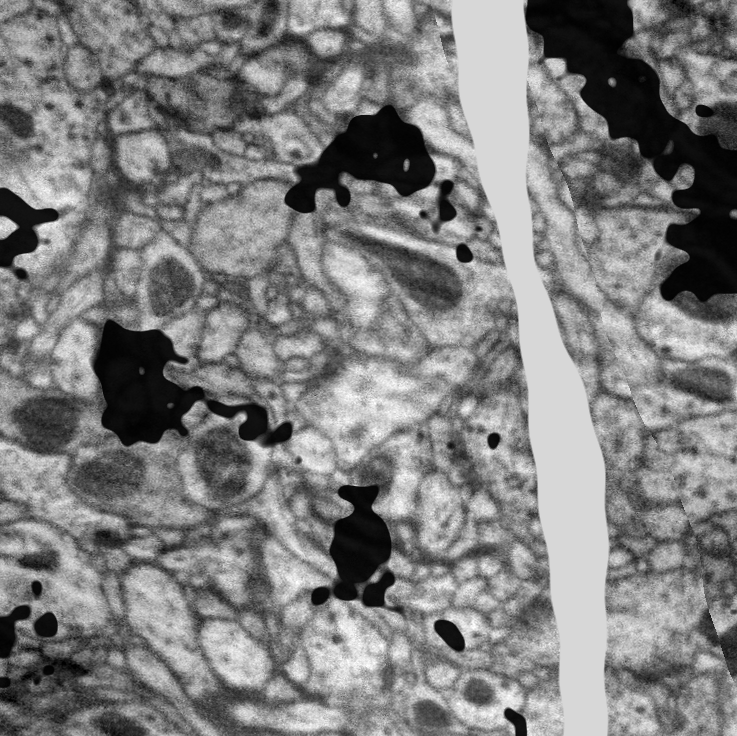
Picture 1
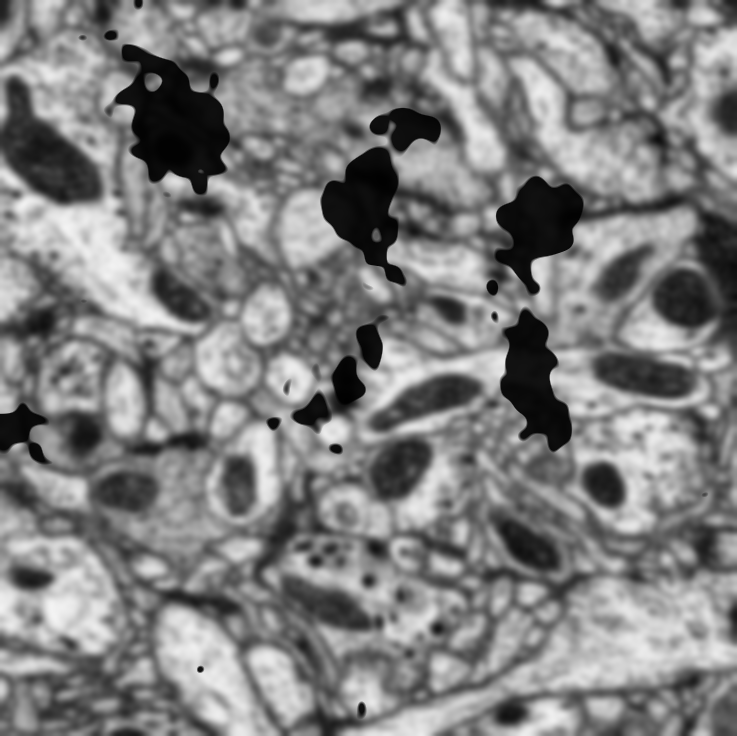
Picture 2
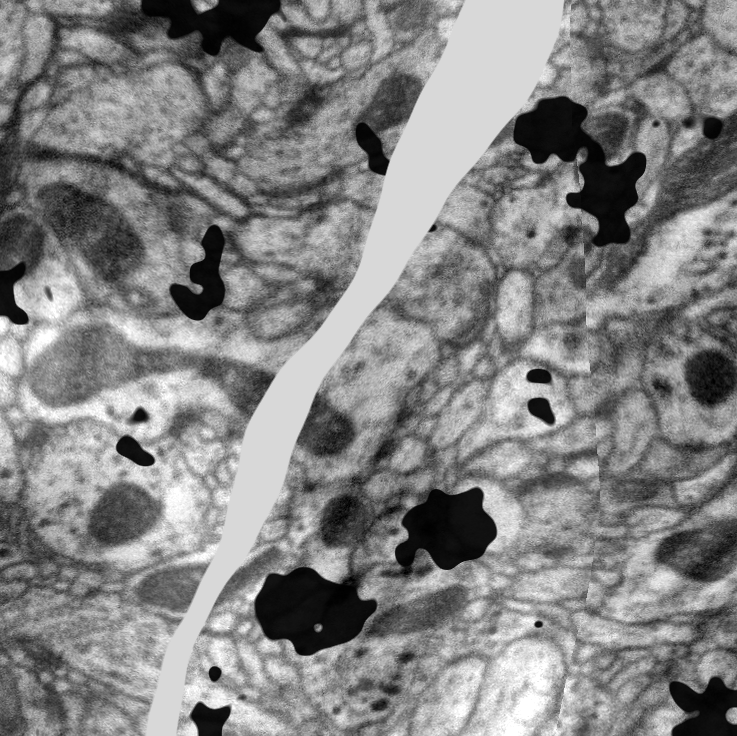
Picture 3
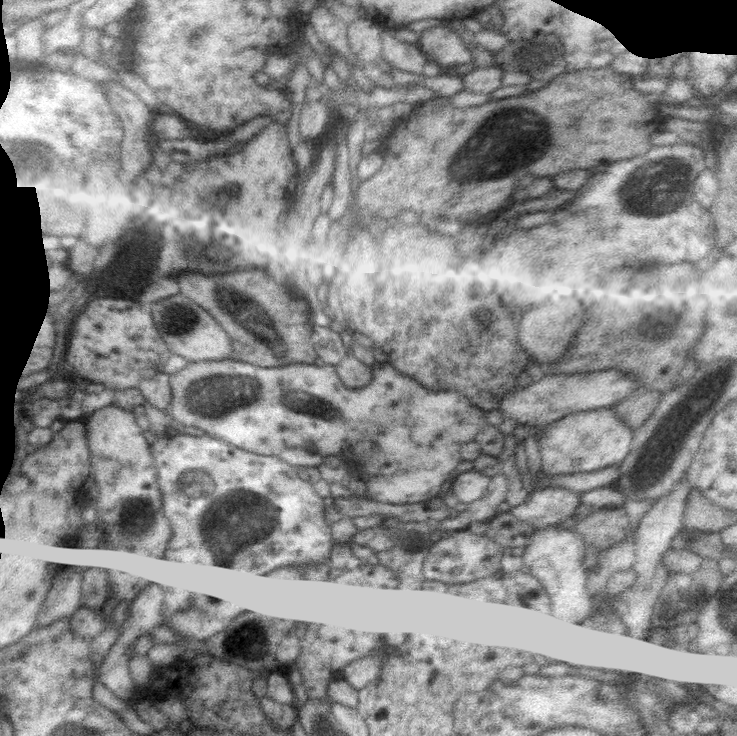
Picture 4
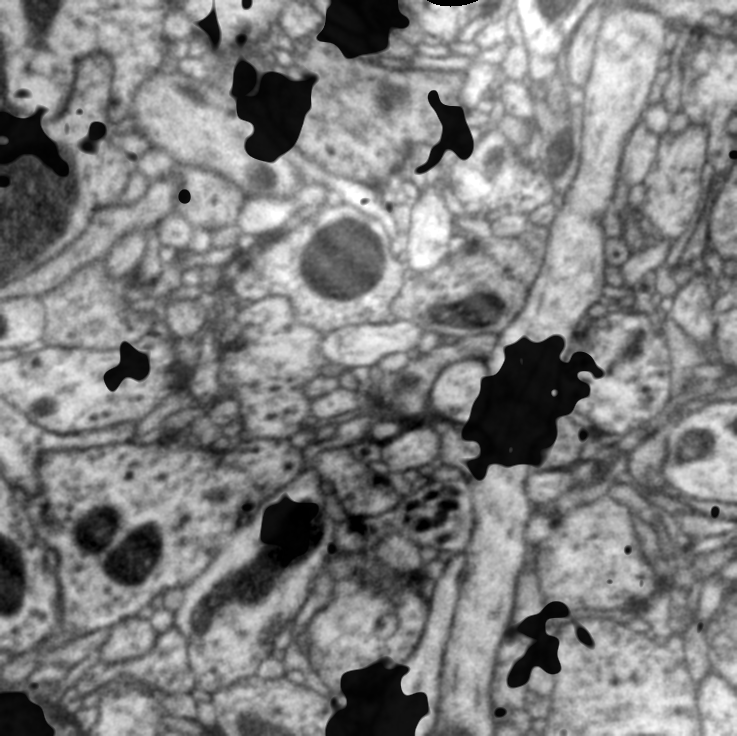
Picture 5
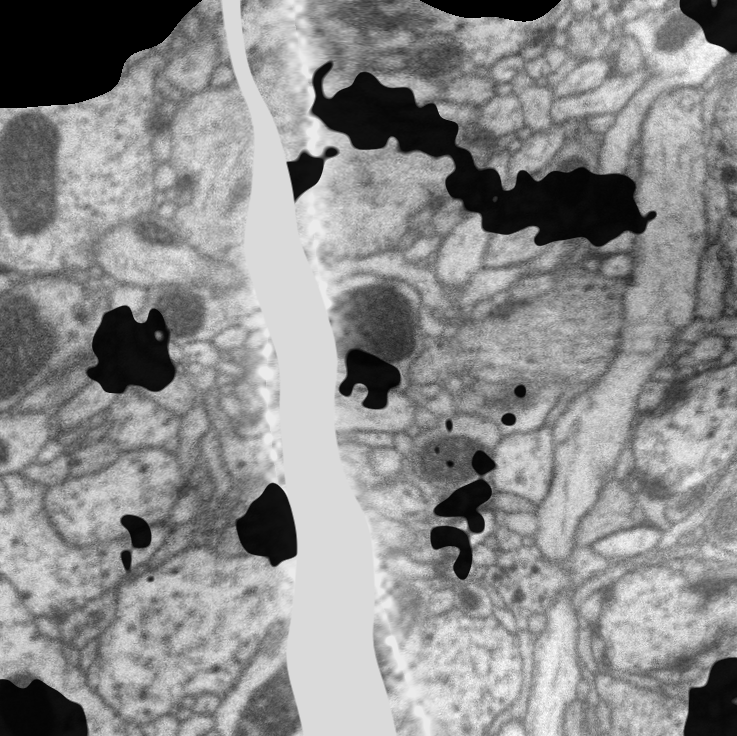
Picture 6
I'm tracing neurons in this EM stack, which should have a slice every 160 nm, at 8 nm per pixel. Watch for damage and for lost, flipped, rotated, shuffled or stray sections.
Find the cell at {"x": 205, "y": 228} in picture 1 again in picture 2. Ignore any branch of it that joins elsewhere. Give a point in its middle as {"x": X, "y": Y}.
{"x": 310, "y": 222}

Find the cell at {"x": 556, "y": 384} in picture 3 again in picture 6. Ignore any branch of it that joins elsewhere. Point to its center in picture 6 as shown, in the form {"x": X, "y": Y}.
{"x": 523, "y": 466}

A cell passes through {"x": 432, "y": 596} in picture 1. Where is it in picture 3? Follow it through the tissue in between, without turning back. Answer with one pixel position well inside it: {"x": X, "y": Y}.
{"x": 356, "y": 661}

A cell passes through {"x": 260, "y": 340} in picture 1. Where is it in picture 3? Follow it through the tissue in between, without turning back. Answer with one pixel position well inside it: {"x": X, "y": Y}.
{"x": 465, "y": 407}

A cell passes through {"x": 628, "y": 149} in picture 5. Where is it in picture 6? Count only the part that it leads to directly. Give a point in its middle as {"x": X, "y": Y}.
{"x": 714, "y": 280}

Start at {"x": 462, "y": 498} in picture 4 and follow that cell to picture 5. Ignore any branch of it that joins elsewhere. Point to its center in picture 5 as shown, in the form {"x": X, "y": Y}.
{"x": 337, "y": 402}

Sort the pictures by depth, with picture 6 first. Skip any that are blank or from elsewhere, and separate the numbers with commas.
6, 5, 4, 3, 2, 1

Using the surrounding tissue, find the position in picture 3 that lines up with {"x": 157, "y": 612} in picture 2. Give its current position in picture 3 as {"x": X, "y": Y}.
{"x": 572, "y": 619}

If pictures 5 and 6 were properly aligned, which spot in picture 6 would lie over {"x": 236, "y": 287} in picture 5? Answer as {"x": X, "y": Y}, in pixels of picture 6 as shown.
{"x": 236, "y": 378}

